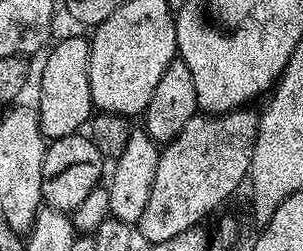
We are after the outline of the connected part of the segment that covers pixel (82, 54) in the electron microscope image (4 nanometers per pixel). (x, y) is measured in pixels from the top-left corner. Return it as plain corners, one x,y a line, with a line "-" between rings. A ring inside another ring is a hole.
67,36
51,48
51,53
43,60
43,69
39,72
39,104
37,111
39,122
43,126
43,135
48,141
76,135
79,128
88,123
93,115
91,91
89,90
89,50
88,37

